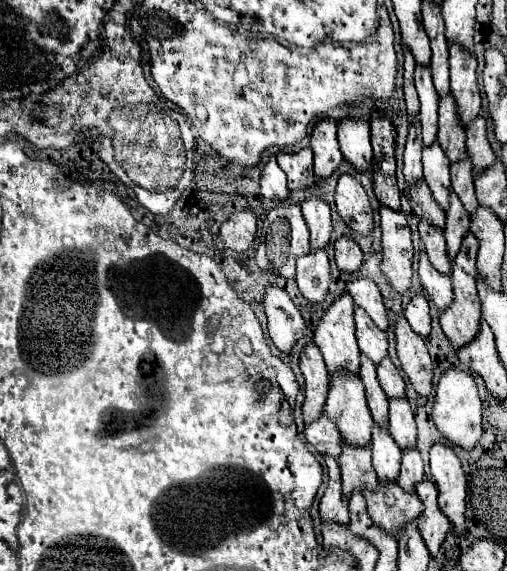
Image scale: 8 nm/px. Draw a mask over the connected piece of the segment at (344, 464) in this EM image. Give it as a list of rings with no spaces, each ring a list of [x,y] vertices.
[[[343,446],[343,452],[339,456],[341,464],[341,482],[343,482],[343,494],[351,498],[353,488],[375,492],[377,476],[371,466],[371,448],[353,448]]]

